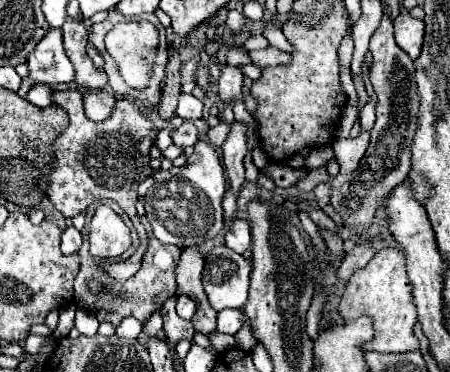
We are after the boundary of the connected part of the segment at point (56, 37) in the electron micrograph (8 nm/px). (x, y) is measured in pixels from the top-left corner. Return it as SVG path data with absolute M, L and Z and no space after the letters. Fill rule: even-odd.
M58 28L48 30L48 34L40 40L32 56L28 56L30 78L24 80L20 94L26 94L24 88L32 82L44 84L70 84L74 82L74 68L62 48L62 32Z

